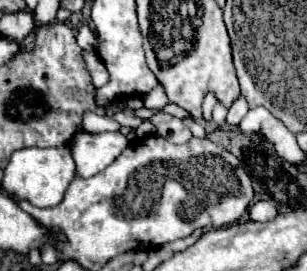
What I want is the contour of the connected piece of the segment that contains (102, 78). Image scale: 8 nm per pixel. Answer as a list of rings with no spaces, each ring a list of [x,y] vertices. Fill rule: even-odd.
[[[88,50],[82,52],[82,60],[86,60],[86,70],[90,72],[92,84],[96,88],[104,86],[108,82],[108,72],[106,72],[106,66],[102,64],[102,60],[94,52],[88,52]]]

